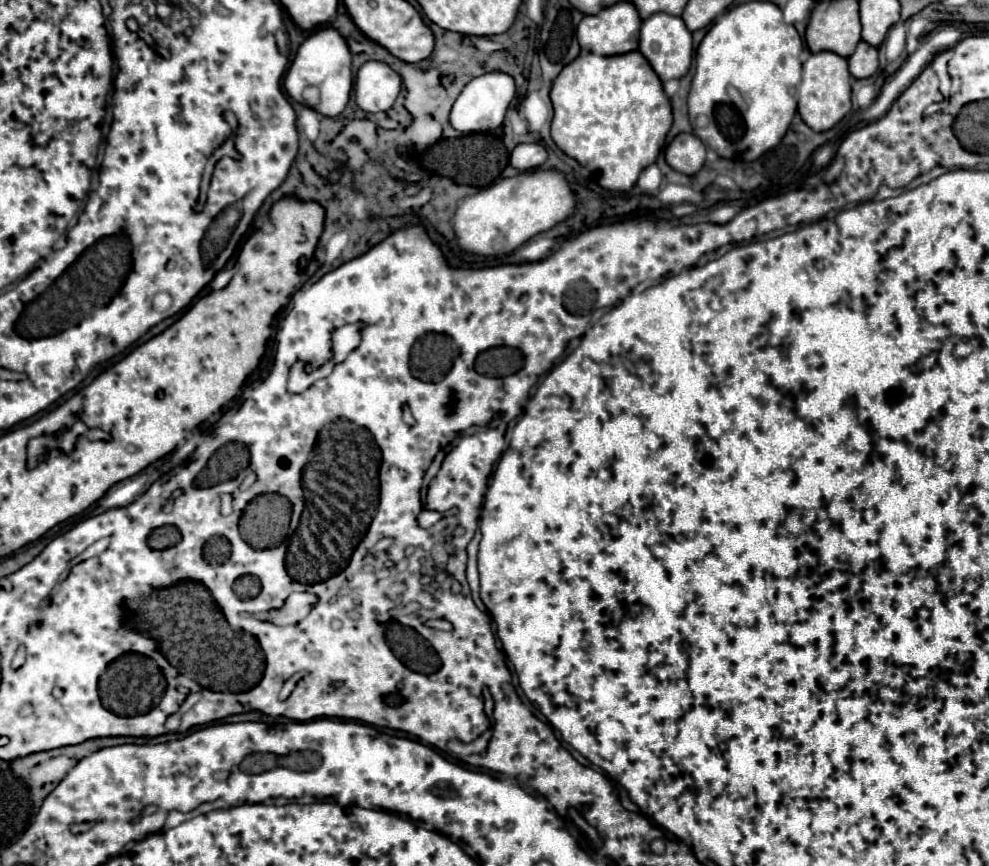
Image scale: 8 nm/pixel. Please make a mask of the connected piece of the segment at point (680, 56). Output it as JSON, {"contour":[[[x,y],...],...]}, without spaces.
{"contour":[[[653,14],[651,18],[645,18],[641,24],[641,38],[639,38],[639,52],[651,62],[653,70],[661,78],[661,82],[667,82],[671,78],[681,78],[687,74],[693,58],[693,38],[687,30],[685,22],[679,16],[669,14]]]}

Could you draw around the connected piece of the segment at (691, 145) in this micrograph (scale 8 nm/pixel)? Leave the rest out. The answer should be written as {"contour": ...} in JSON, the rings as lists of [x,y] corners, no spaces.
{"contour":[[[683,132],[675,136],[675,140],[665,150],[665,160],[673,170],[691,176],[703,166],[705,152],[705,144],[695,134]]]}

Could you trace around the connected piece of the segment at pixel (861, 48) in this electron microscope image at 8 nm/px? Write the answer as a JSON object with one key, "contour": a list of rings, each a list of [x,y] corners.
{"contour":[[[861,40],[857,50],[847,58],[847,62],[853,78],[869,78],[877,70],[877,48]]]}

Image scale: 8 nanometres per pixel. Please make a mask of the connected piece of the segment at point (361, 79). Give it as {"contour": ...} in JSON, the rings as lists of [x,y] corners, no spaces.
{"contour":[[[365,62],[355,80],[355,100],[365,112],[389,110],[401,92],[401,76],[385,62]]]}

